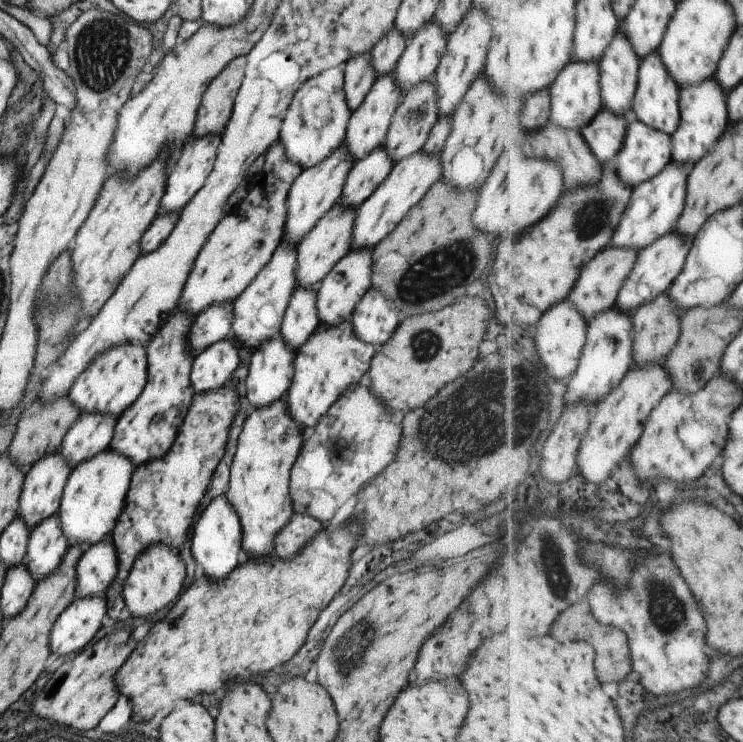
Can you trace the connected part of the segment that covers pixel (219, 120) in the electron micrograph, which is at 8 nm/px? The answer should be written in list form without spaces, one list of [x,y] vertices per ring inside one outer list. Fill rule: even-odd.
[[[246,55],[234,58],[207,85],[197,109],[195,128],[191,134],[197,137],[222,134],[244,77],[245,61]]]

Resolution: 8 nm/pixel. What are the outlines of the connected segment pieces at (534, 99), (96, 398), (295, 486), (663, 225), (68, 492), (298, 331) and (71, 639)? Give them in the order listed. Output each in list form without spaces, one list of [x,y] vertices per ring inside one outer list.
[[[545,87],[526,98],[522,110],[518,112],[518,123],[525,132],[535,131],[550,120],[551,113],[552,94],[550,88]]]
[[[121,343],[95,355],[73,380],[67,394],[81,413],[113,415],[118,418],[139,396],[146,381],[146,350],[141,343]]]
[[[367,372],[361,380],[339,395],[304,441],[290,470],[288,493],[293,512],[307,514],[319,522],[329,520],[361,484],[379,474],[395,456],[401,428],[391,420],[390,408],[378,401],[367,386]]]
[[[672,161],[657,176],[633,187],[629,206],[616,228],[611,245],[643,250],[648,244],[675,230],[688,203],[688,180],[695,165]]]
[[[107,448],[71,468],[56,510],[62,534],[69,545],[75,543],[85,549],[109,538],[110,530],[123,508],[123,498],[134,467],[126,456]]]
[[[295,286],[282,316],[279,336],[294,350],[316,328],[320,320],[316,313],[316,288]]]
[[[75,596],[52,624],[48,642],[52,659],[85,648],[99,630],[107,610],[104,597]]]

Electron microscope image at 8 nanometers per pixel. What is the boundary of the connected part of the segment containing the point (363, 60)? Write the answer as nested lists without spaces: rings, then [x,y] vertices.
[[[370,51],[357,53],[342,64],[343,92],[348,109],[353,112],[365,98],[377,77],[372,67]]]

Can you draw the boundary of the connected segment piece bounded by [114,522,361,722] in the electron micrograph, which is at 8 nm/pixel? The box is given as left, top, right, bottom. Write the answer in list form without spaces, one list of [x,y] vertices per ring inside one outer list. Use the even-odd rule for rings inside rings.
[[[343,522],[343,524],[340,523],[333,530],[323,528],[301,550],[288,559],[261,558],[261,560],[253,560],[253,558],[249,558],[247,560],[248,557],[243,556],[239,564],[233,569],[233,572],[229,576],[225,576],[225,580],[205,580],[205,576],[198,573],[189,588],[185,588],[185,591],[181,595],[177,595],[177,598],[169,604],[167,614],[151,626],[147,636],[141,638],[141,642],[135,645],[135,650],[131,652],[114,674],[114,683],[117,685],[118,691],[123,696],[127,696],[131,700],[131,704],[133,704],[131,718],[137,720],[137,722],[149,720],[149,718],[155,716],[155,712],[163,712],[163,710],[169,712],[173,702],[179,700],[179,698],[191,696],[191,690],[193,690],[193,696],[195,696],[195,694],[201,694],[201,692],[213,692],[219,684],[227,684],[227,682],[233,682],[233,680],[245,680],[247,676],[253,676],[253,674],[255,674],[256,678],[259,678],[257,674],[267,672],[273,666],[291,659],[291,656],[294,656],[305,642],[305,636],[307,636],[307,632],[309,632],[313,622],[317,620],[319,612],[329,604],[330,600],[344,585],[347,578],[347,570],[351,566],[351,550],[353,550],[353,544],[355,544],[355,540],[359,536],[359,530],[361,528],[357,526],[357,522]]]

